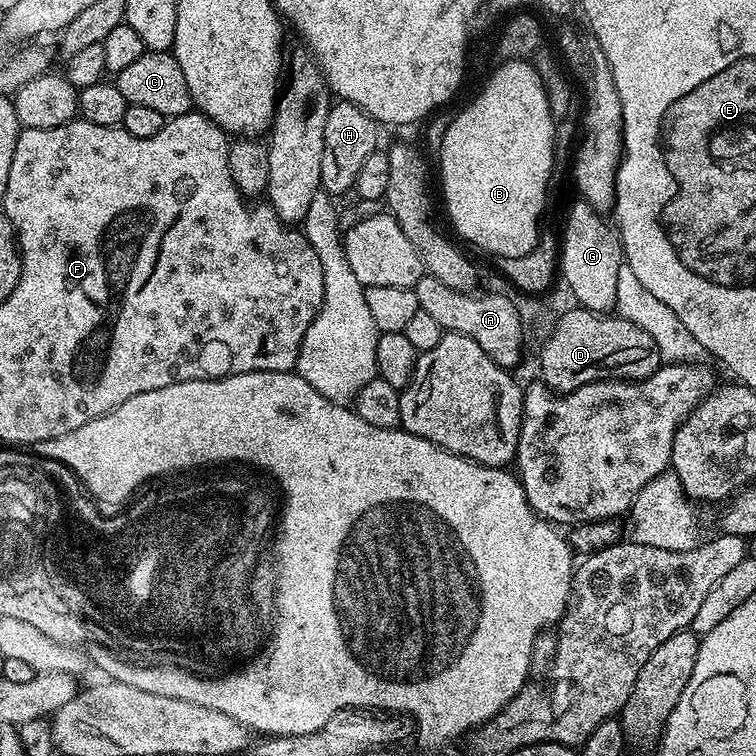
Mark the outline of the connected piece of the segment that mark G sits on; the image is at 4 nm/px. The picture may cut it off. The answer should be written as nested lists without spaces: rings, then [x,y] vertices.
[[[577,202],[568,212],[564,220],[564,236],[562,232],[562,243],[560,244],[559,271],[562,273],[562,280],[568,283],[572,296],[577,305],[591,312],[608,314],[616,307],[618,298],[618,270],[625,264],[624,245],[620,243],[620,237],[614,231],[613,225],[608,224],[603,215],[597,212],[589,204]]]

